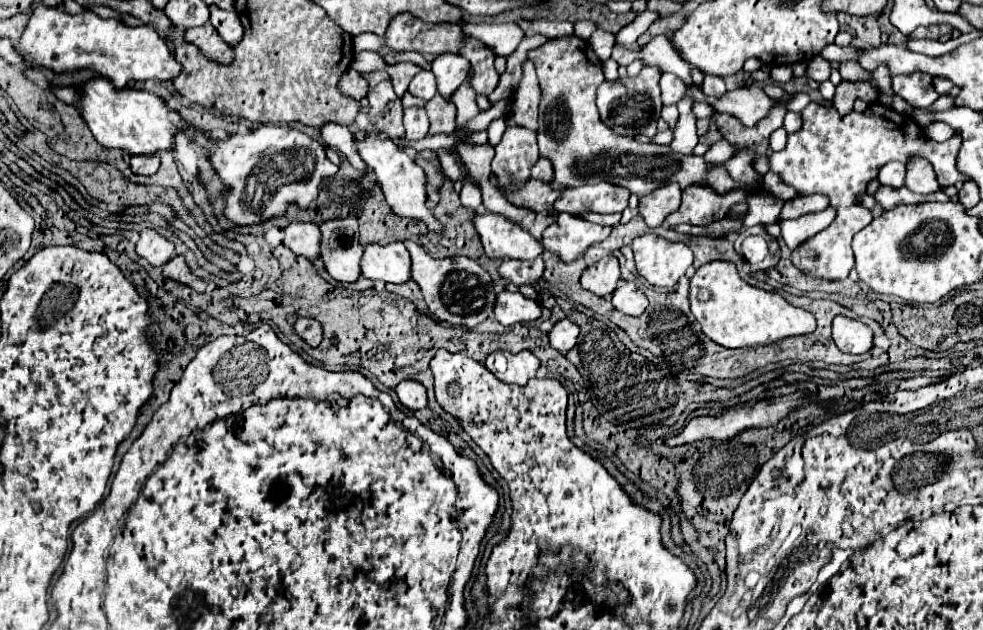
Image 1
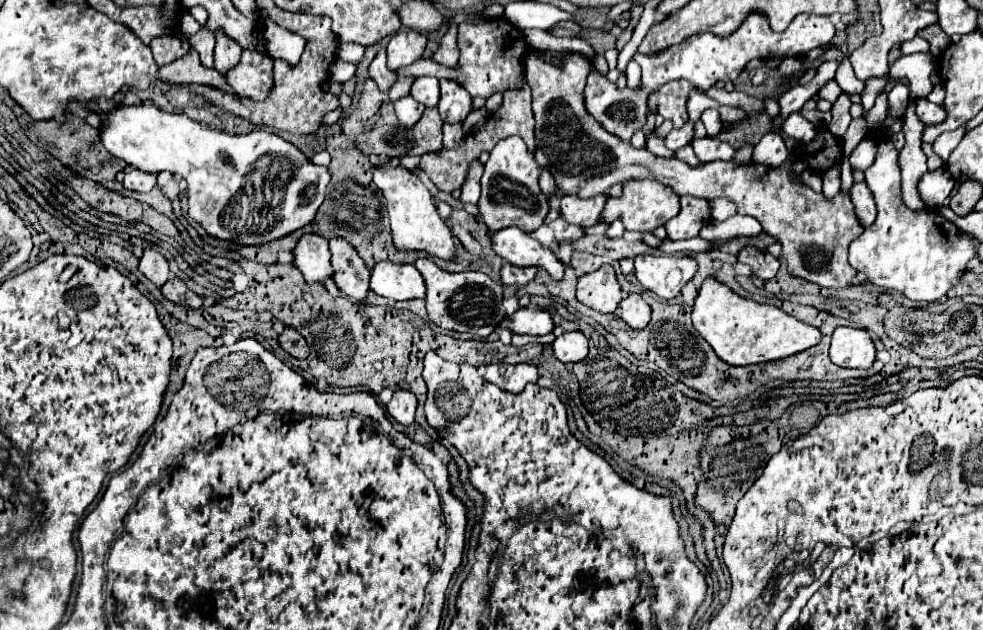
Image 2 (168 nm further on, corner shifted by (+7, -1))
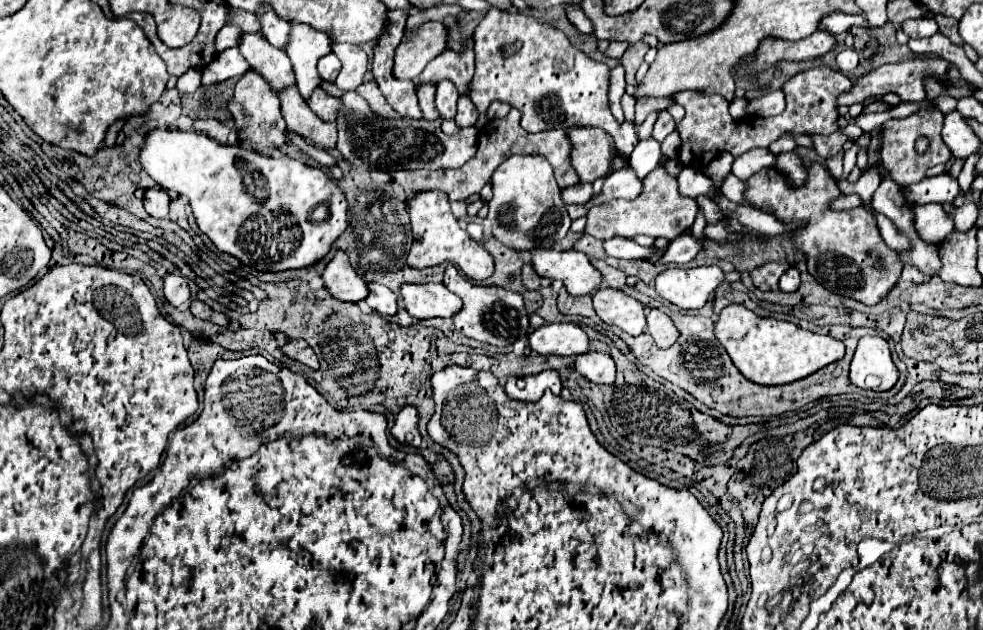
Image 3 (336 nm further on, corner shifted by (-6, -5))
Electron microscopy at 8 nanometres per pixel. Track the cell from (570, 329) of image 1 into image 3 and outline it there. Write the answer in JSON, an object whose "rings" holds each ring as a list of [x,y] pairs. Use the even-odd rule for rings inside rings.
{"rings":[[[590,351],[588,355],[578,355],[576,371],[592,383],[612,385],[616,381],[616,365],[608,353]]]}

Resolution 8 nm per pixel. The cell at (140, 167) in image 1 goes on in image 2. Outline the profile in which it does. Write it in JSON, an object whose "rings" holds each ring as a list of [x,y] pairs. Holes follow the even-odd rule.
{"rings":[[[129,167],[125,177],[123,177],[123,187],[125,189],[133,189],[133,191],[151,191],[155,187],[155,173],[145,173],[145,171],[139,171],[135,167]]]}

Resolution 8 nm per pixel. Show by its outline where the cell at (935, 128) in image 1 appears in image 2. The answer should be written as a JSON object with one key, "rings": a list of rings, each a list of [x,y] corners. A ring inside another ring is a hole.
{"rings":[[[965,125],[957,127],[955,131],[941,133],[941,135],[935,139],[935,143],[933,143],[933,151],[935,151],[943,161],[947,161],[949,153],[959,145],[959,141],[961,141],[963,135],[965,135]]]}

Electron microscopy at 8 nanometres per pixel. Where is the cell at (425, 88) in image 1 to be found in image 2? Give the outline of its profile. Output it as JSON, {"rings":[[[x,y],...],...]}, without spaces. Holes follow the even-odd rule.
{"rings":[[[417,77],[411,85],[411,97],[427,107],[437,105],[439,103],[439,81],[435,77]]]}

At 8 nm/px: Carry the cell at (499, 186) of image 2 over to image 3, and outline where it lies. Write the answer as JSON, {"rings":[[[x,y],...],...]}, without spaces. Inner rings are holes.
{"rings":[[[514,155],[508,157],[492,177],[494,197],[488,203],[488,221],[492,235],[514,251],[552,249],[554,243],[566,237],[570,217],[560,197],[560,187],[554,179],[550,163],[542,155]]]}

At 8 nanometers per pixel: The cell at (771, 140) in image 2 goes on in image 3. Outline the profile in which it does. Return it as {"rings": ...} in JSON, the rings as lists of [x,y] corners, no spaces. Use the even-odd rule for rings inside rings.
{"rings":[[[756,149],[756,151],[748,151],[744,155],[740,155],[740,159],[734,161],[732,165],[732,173],[742,179],[748,181],[752,175],[756,175],[760,169],[772,167],[774,163],[774,153],[764,151],[764,149]]]}

